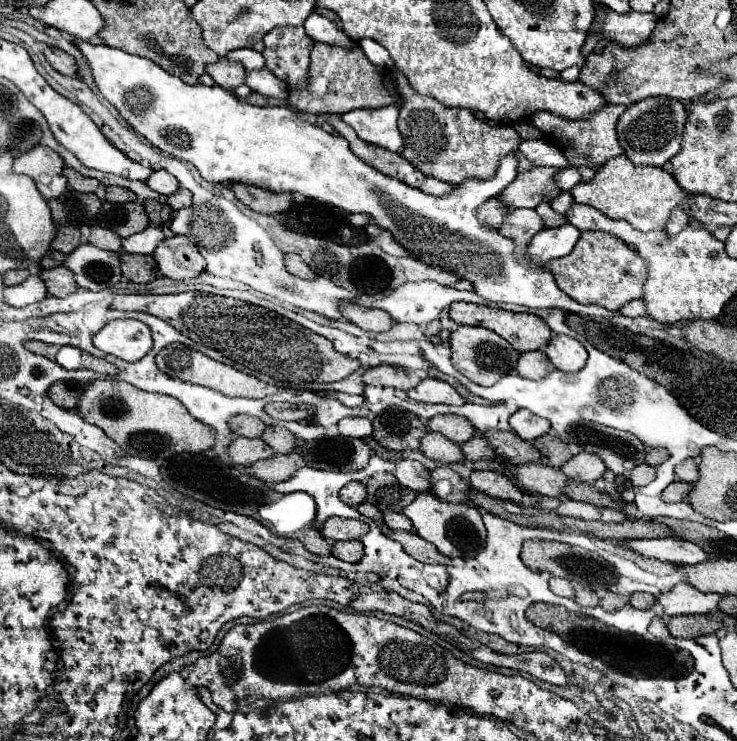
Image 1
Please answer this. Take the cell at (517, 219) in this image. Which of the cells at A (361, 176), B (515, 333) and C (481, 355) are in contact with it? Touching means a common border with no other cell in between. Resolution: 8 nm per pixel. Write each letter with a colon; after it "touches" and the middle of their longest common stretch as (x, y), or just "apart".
A: touches (514, 242)
B: apart
C: apart

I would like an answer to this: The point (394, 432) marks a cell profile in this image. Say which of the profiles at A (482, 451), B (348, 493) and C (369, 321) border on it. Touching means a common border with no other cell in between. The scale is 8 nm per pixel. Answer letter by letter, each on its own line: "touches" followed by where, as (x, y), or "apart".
A: apart
B: apart
C: apart

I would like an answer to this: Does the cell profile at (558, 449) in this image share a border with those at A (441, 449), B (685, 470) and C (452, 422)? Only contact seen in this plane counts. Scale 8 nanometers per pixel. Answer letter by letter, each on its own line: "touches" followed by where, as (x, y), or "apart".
A: apart
B: apart
C: apart

